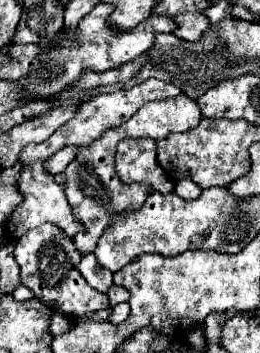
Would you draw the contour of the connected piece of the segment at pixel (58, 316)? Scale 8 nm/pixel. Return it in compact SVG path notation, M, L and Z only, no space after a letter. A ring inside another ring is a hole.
M48 306L48 308L52 310L50 332L52 332L52 334L64 334L64 332L68 332L68 330L70 330L70 326L72 326L70 318L68 318L66 314L62 314L62 312L60 312L60 308L56 308L56 306Z

